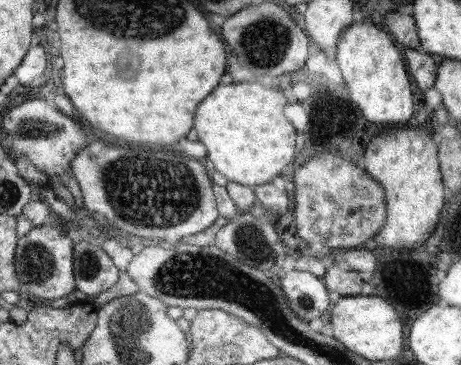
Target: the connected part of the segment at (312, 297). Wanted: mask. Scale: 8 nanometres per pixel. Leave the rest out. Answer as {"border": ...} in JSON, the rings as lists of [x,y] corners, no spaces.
{"border":[[[287,267],[286,274],[280,279],[284,292],[287,293],[287,300],[296,315],[310,321],[328,310],[330,300],[327,286],[311,272]]]}

